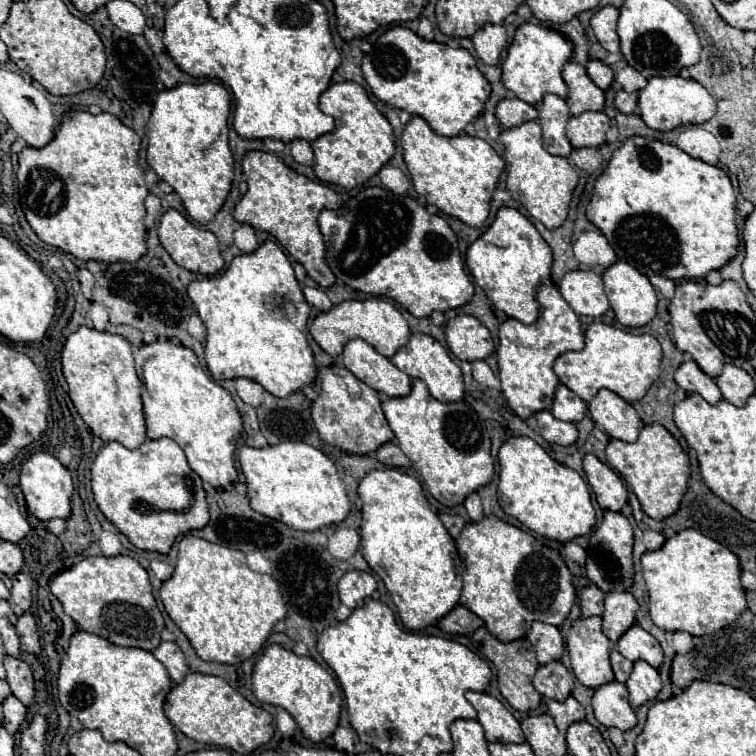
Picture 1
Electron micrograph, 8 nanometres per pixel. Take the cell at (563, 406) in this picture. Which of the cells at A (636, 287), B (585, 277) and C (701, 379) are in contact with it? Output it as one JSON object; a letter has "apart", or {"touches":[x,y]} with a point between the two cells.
{"A":"apart","B":"apart","C":"apart"}

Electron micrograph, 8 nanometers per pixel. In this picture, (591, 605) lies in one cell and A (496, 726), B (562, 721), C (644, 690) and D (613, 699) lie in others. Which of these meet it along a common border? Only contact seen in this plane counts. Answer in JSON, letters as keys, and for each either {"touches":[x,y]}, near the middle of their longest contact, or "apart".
{"A":"apart","B":"apart","C":"apart","D":"apart"}

